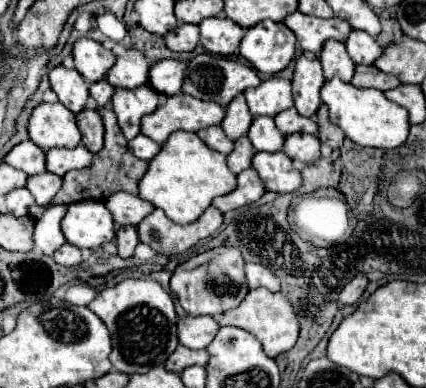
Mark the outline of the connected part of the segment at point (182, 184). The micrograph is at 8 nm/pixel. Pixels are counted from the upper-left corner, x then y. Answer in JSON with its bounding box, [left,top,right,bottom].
[138,132,236,224]

